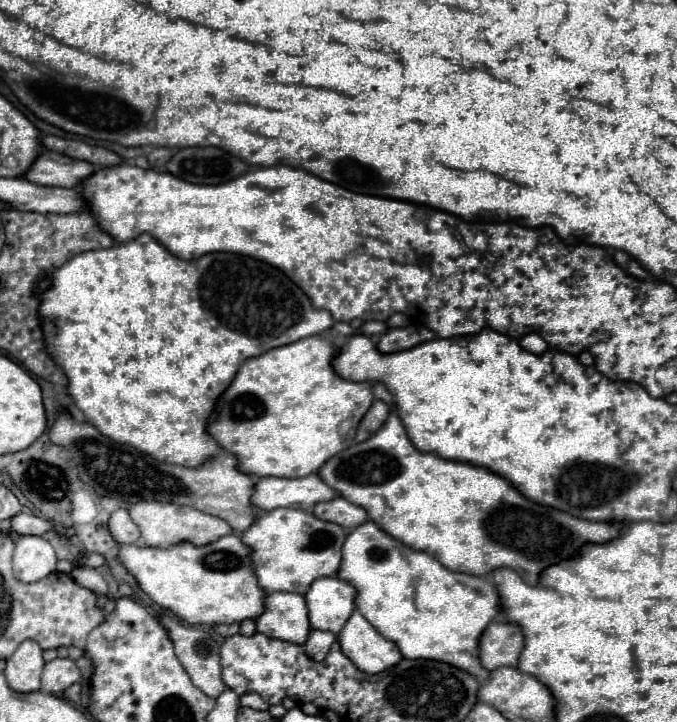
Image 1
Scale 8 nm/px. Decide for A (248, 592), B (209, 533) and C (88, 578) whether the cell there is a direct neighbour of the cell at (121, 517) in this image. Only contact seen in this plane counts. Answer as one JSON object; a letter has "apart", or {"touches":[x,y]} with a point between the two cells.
{"A":{"touches":[129,544]},"B":{"touches":[135,522]},"C":"apart"}

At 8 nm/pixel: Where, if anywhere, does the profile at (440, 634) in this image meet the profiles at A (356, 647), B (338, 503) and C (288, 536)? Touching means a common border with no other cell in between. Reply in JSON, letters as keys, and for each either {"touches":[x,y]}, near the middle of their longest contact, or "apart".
{"A":{"touches":[380,632]},"B":{"touches":[359,525]},"C":{"touches":[341,552]}}

